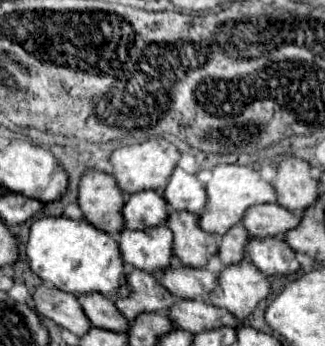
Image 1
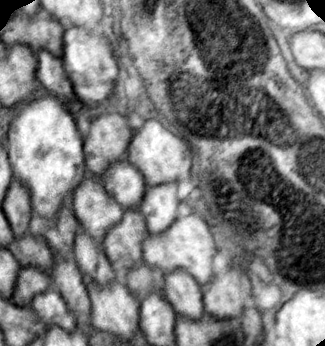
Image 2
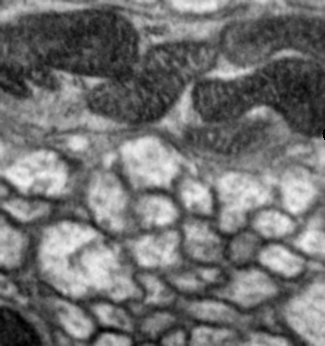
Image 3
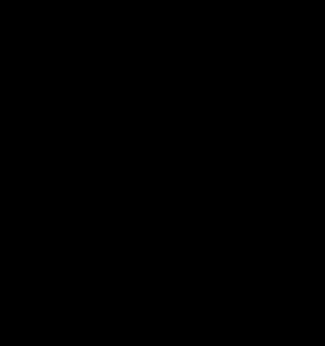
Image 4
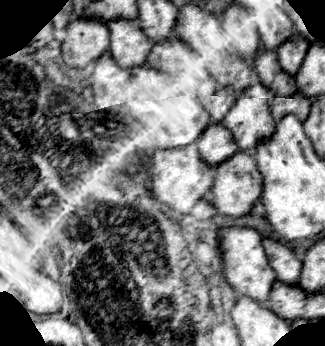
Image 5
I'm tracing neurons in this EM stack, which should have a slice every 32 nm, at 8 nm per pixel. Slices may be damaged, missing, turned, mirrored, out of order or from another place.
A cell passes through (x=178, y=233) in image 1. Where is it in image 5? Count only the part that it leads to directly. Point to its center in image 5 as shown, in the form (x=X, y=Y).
(x=194, y=85)

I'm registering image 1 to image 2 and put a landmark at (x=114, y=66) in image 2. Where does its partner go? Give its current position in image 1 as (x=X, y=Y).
(x=45, y=152)

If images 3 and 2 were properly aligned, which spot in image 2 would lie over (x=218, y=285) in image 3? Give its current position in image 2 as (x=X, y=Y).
(x=101, y=289)

